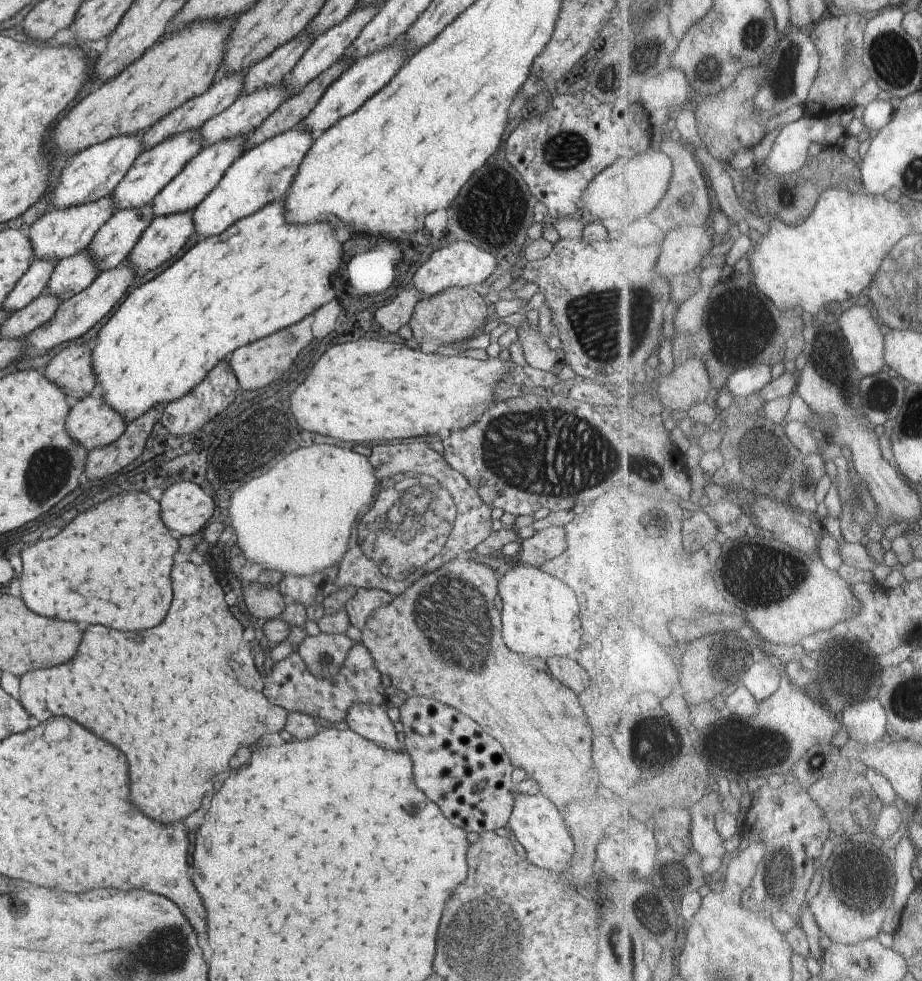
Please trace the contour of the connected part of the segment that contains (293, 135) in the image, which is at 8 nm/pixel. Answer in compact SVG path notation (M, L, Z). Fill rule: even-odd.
M300 126L293 127L263 141L235 159L225 169L213 190L192 208L193 230L199 240L221 234L235 221L252 215L262 206L283 201L298 164L313 138L313 133L301 129Z

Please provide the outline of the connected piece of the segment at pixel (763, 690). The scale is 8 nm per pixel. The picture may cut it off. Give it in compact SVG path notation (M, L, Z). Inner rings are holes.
M765 655L746 670L740 683L749 688L761 702L781 688L785 674L785 666L773 656Z

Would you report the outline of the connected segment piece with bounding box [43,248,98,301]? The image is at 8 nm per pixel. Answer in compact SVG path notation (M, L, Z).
M86 252L65 257L54 264L43 292L59 301L67 300L87 288L97 276L94 262Z

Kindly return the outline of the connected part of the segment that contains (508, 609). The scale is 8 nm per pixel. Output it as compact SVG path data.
M517 564L497 579L496 594L501 598L501 636L503 644L521 657L567 656L579 646L579 618L575 594L563 581L549 576L539 567Z

